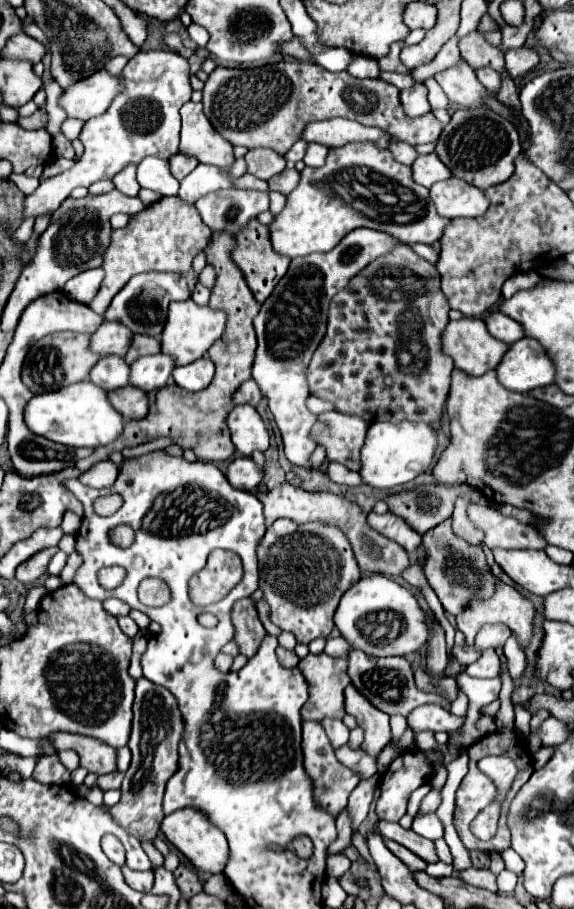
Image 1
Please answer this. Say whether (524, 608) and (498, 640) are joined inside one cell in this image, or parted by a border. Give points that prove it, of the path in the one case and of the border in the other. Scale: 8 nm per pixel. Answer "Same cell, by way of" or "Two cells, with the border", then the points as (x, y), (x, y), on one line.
Two cells, with the border (474, 644), (476, 636), (484, 625), (507, 625), (513, 635)

